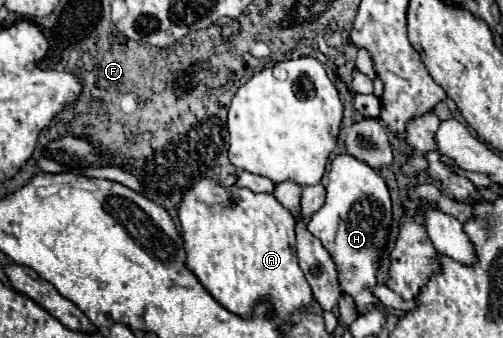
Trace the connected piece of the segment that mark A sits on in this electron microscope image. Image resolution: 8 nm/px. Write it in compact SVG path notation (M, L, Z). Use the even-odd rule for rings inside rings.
M203 178L183 196L179 222L187 268L205 290L233 314L249 316L267 294L275 308L273 312L285 320L293 308L303 308L313 300L295 256L295 218L275 196L255 194L241 186L227 188L217 180ZM229 196L239 196L239 202L227 206L231 202Z

